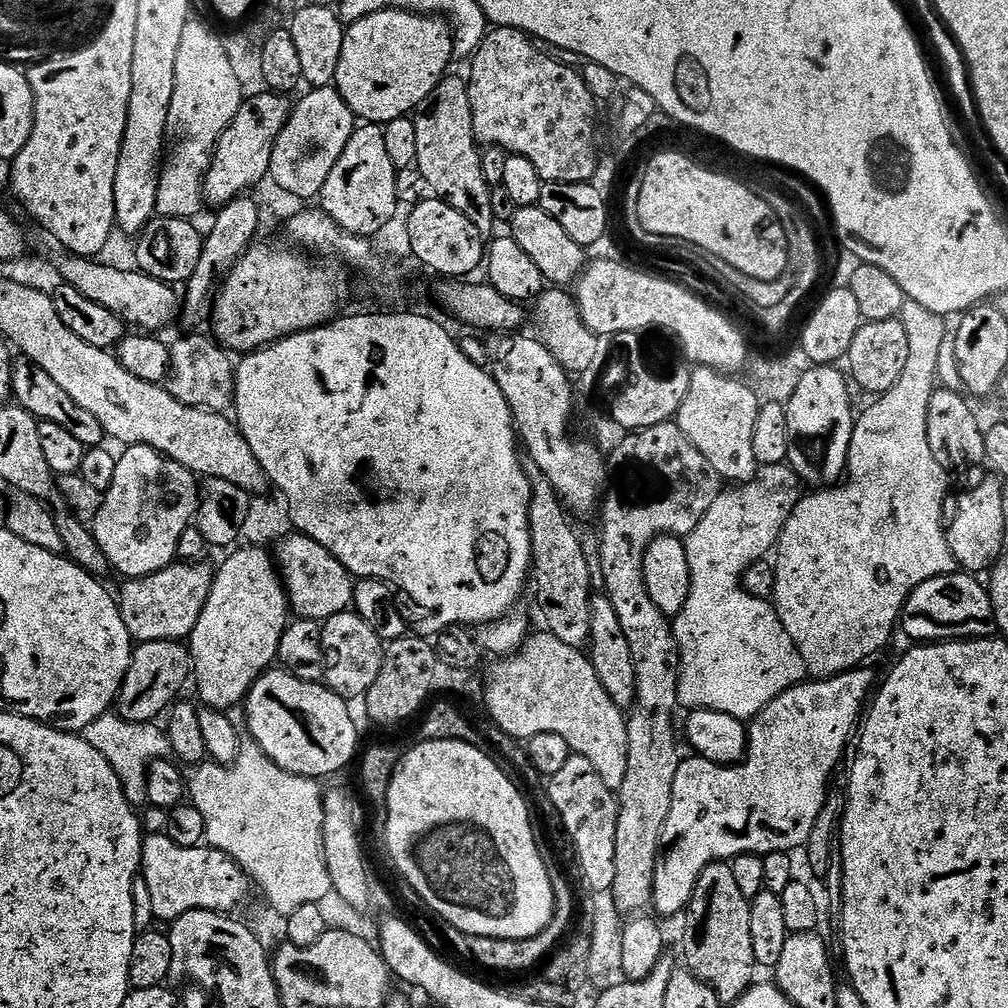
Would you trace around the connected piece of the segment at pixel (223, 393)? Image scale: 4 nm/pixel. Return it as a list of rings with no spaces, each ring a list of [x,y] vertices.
[[[192,340],[184,345],[173,343],[171,350],[170,370],[166,381],[168,393],[178,402],[191,408],[206,408],[210,412],[227,413],[233,407],[236,395],[233,357],[219,344],[207,344],[204,340]]]

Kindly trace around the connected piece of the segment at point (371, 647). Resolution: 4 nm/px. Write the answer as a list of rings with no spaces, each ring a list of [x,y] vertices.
[[[354,610],[339,612],[323,621],[320,633],[324,639],[324,674],[323,683],[334,694],[352,702],[354,698],[363,698],[374,686],[374,678],[378,678],[378,670],[382,670],[385,641],[370,630],[370,626]]]

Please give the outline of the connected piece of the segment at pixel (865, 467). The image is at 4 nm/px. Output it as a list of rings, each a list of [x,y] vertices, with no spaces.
[[[905,299],[903,309],[898,319],[906,329],[907,358],[905,369],[898,378],[898,382],[891,387],[890,391],[881,393],[859,418],[853,423],[850,450],[847,454],[848,467],[844,482],[829,489],[817,491],[816,496],[805,495],[794,506],[794,510],[788,515],[784,529],[780,532],[779,541],[774,549],[776,556],[776,581],[772,584],[771,603],[774,605],[782,626],[786,626],[786,634],[794,642],[798,654],[802,654],[802,662],[808,667],[808,676],[812,678],[827,678],[830,676],[841,676],[844,672],[851,672],[852,669],[861,667],[875,652],[880,652],[888,644],[892,636],[892,627],[897,627],[900,613],[904,611],[904,604],[909,594],[922,582],[932,580],[934,577],[953,575],[958,568],[948,542],[945,538],[943,523],[943,508],[946,499],[950,494],[948,486],[950,480],[949,471],[941,466],[930,450],[929,440],[926,438],[926,418],[928,417],[929,400],[932,397],[935,383],[935,373],[938,362],[939,351],[942,348],[942,341],[948,331],[945,317],[926,310],[924,306]]]

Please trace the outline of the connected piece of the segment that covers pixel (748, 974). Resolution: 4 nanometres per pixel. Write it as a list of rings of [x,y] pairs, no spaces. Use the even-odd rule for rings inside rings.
[[[731,863],[711,864],[702,870],[686,909],[687,916],[688,925],[684,928],[684,960],[688,963],[687,971],[697,976],[702,983],[708,984],[716,992],[721,1005],[735,1005],[757,979],[758,965],[750,939],[750,901],[744,897],[742,890],[738,890]]]

